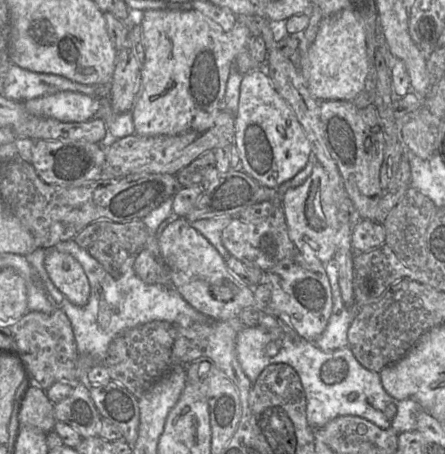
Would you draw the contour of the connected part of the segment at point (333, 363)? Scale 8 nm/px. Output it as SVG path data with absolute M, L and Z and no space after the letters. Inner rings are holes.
M262 314L259 326L278 339L283 336L283 346L277 355L270 357L270 363L287 364L299 375L306 397L307 421L312 428L321 428L338 416L354 415L396 434L416 430L418 416L425 409L416 400L397 400L390 396L382 385L380 373L363 367L349 346L323 351L315 342L291 339L284 336L277 319L268 314Z

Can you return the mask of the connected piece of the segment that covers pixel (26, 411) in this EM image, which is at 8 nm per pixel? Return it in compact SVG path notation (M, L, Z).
M36 383L28 387L19 411L21 426L32 426L48 433L54 430L56 418L54 404L46 395L46 391Z

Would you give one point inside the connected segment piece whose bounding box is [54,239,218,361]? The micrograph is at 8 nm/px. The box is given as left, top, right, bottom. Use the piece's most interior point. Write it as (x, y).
(115, 304)

